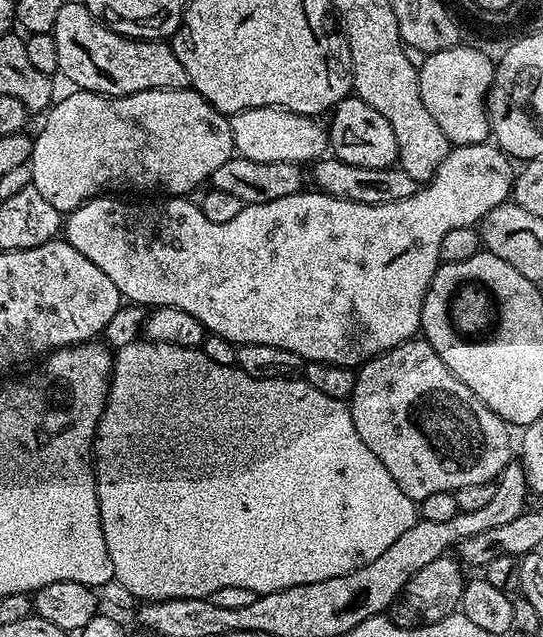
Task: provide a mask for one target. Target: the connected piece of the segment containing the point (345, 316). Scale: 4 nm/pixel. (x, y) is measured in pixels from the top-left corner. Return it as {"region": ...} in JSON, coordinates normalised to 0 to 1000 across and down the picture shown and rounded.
{"region":[[[897,223],[871,226],[869,229],[831,231],[818,254],[799,270],[799,278],[768,301],[737,317],[713,320],[657,320],[646,314],[621,314],[615,308],[599,308],[584,298],[558,298],[538,305],[530,311],[508,311],[508,317],[484,320],[457,320],[448,323],[435,342],[413,353],[387,349],[374,328],[355,320],[350,311],[306,311],[300,320],[238,320],[238,312],[219,311],[210,305],[175,308],[171,314],[158,314],[149,323],[127,334],[118,345],[118,374],[134,389],[147,392],[162,411],[177,411],[199,436],[217,452],[217,460],[239,474],[271,471],[276,480],[300,484],[330,484],[354,499],[370,505],[381,523],[420,531],[433,543],[448,540],[477,540],[479,543],[516,543],[516,549],[538,549],[560,568],[582,571],[617,571],[635,578],[657,579],[661,575],[685,564],[689,559],[707,556],[746,534],[764,532],[777,513],[777,482],[781,468],[788,462],[788,449],[803,430],[818,367],[825,361],[864,358],[895,344],[906,328],[941,312],[950,264],[941,246],[934,245],[915,226]]]}

